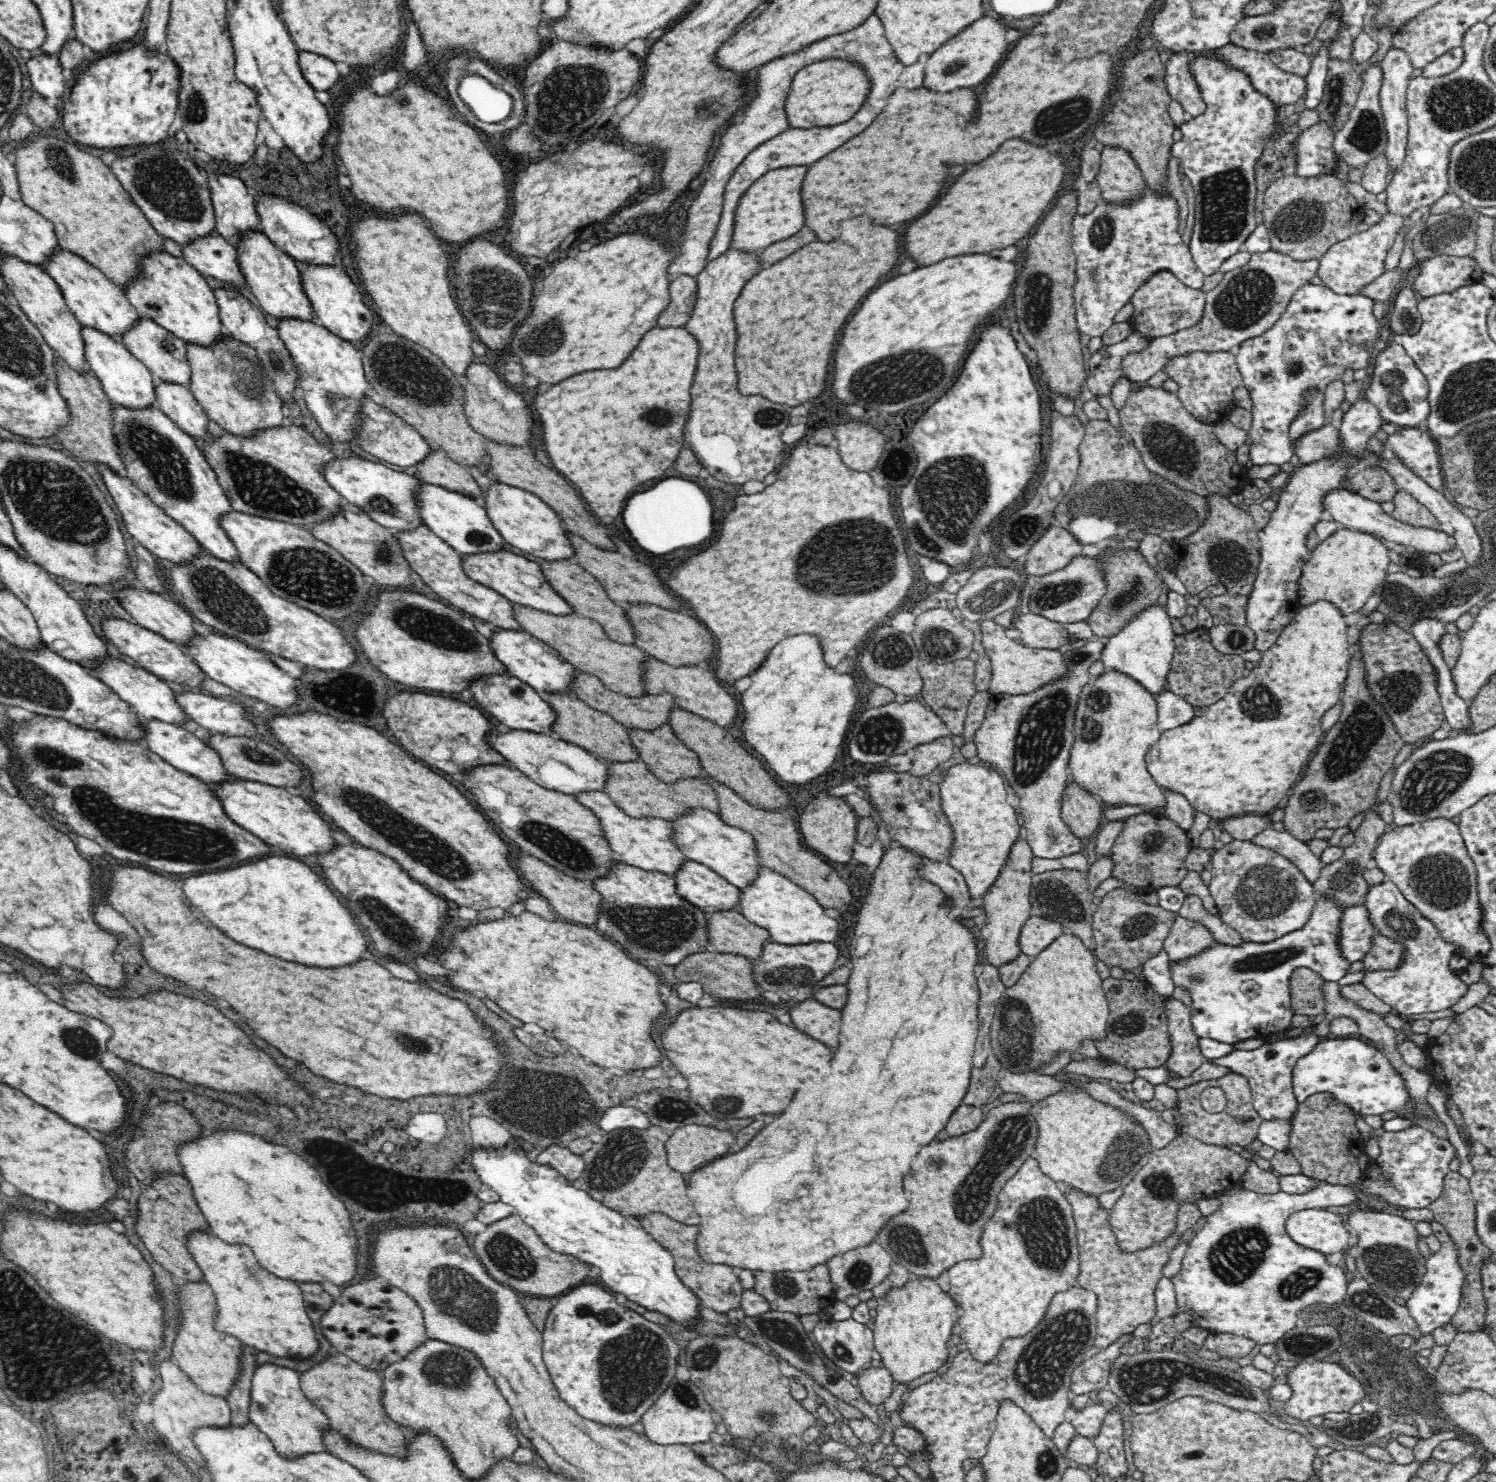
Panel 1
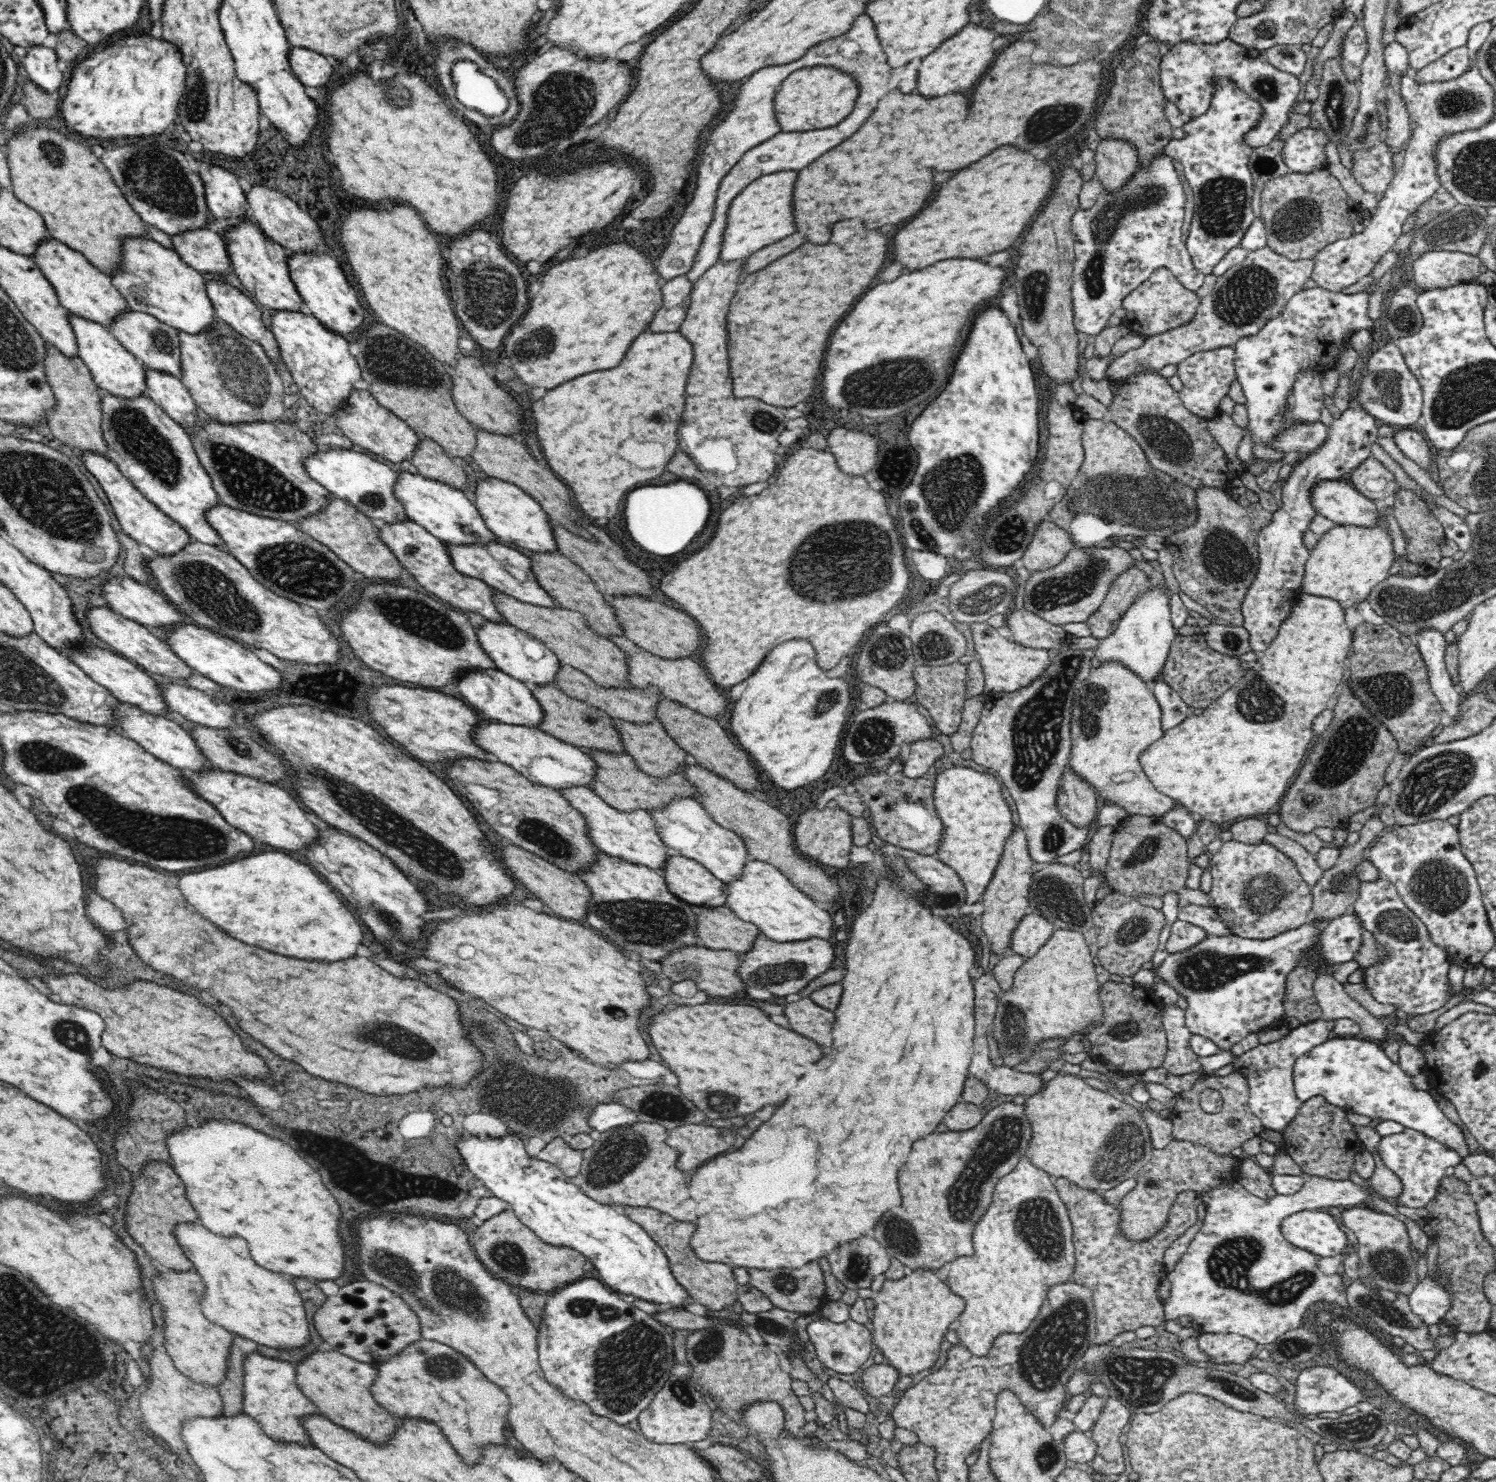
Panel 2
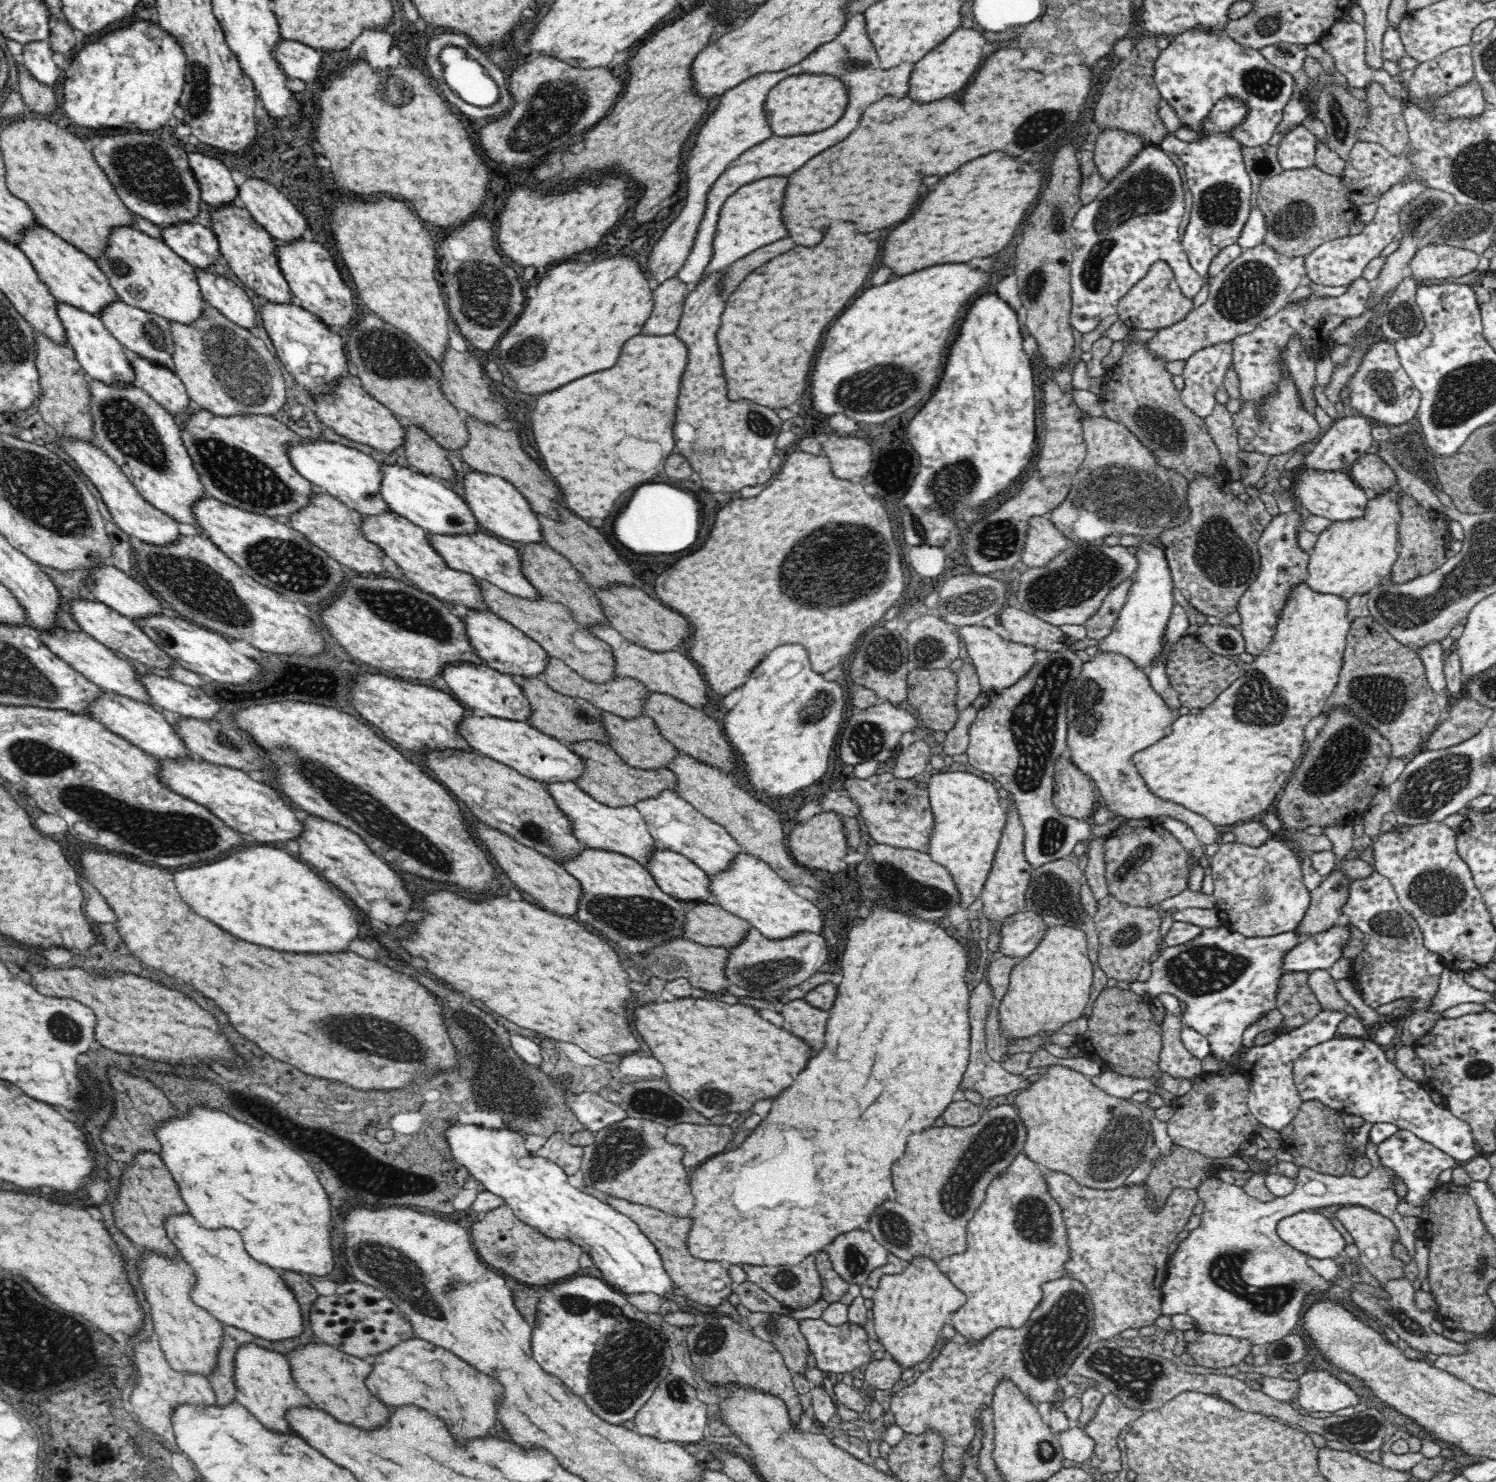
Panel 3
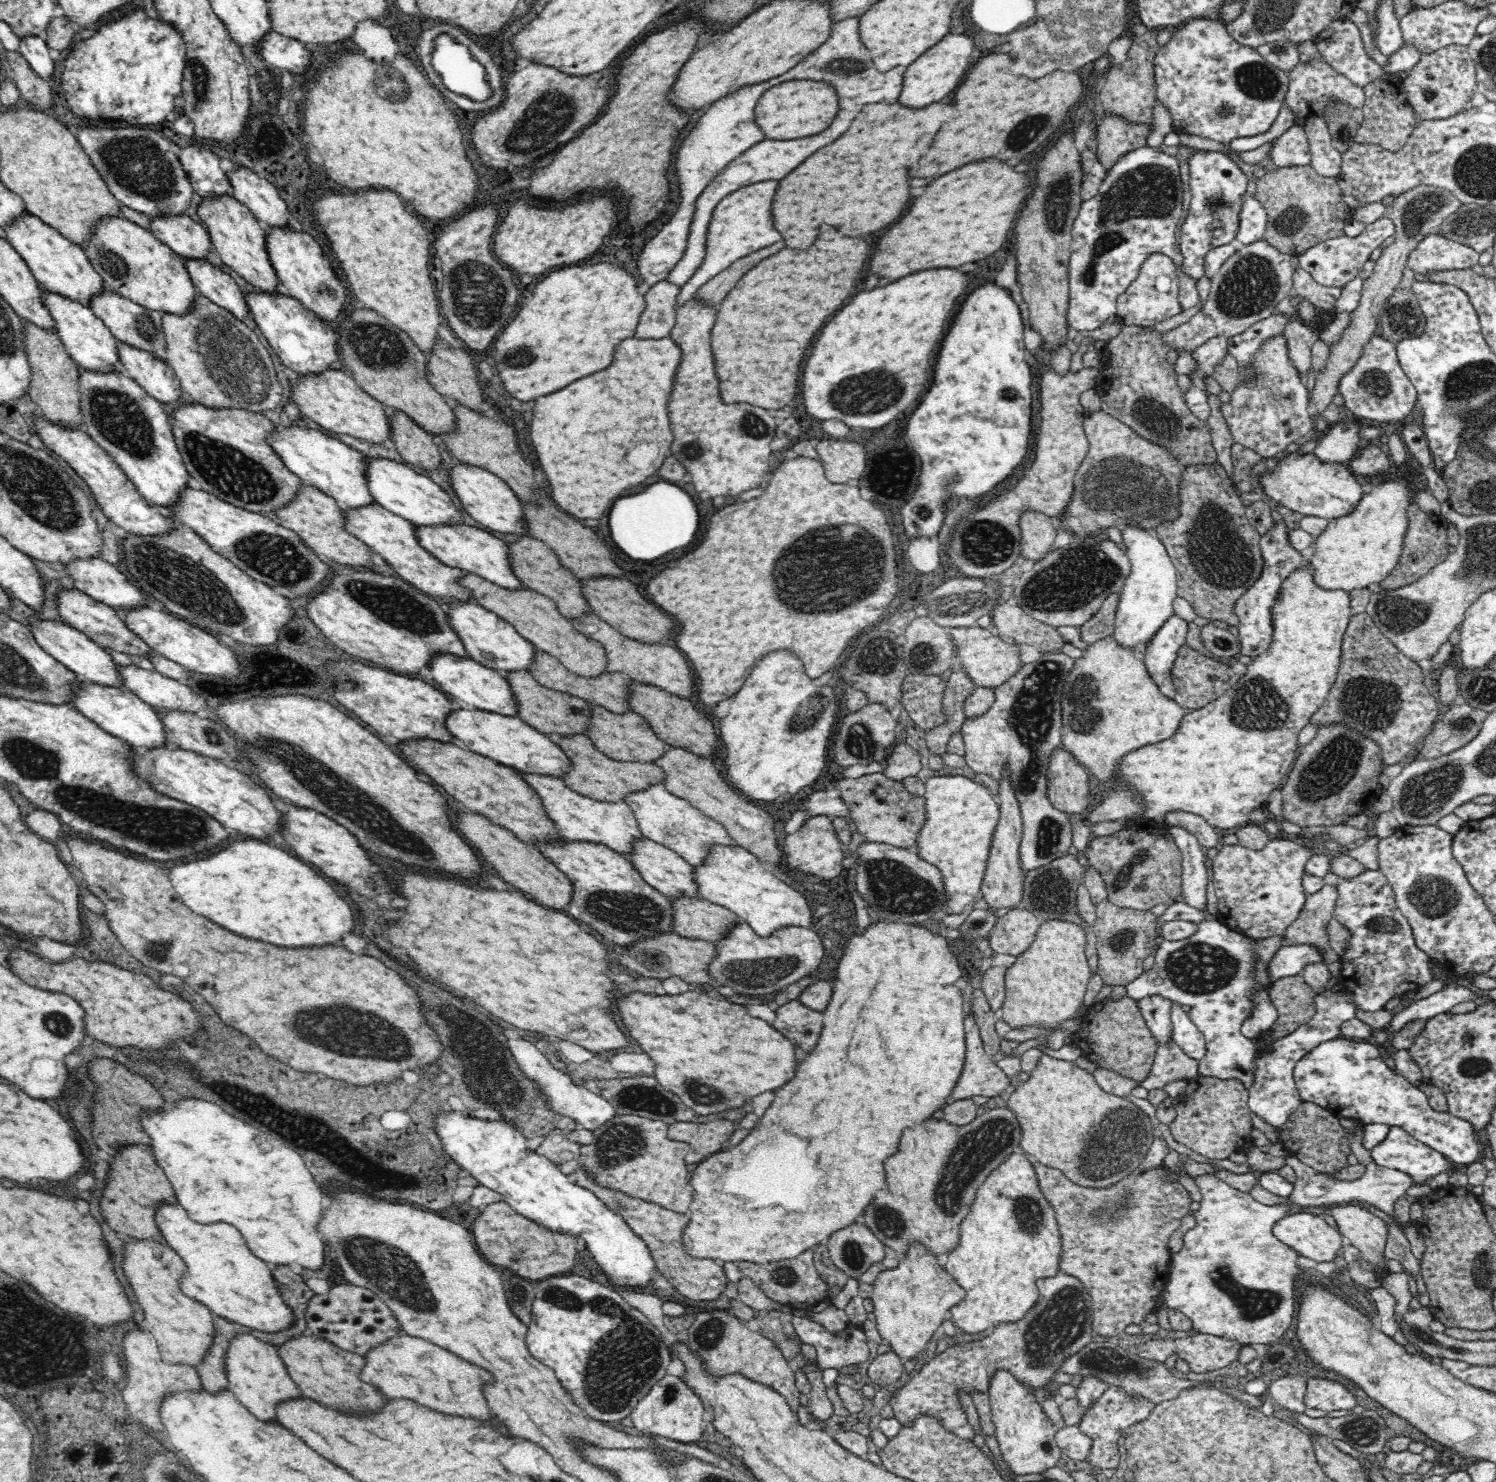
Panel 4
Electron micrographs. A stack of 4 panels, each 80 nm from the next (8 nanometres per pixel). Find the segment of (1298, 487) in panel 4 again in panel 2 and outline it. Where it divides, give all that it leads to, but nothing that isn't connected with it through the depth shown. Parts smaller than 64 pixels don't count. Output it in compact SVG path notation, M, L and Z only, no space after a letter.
M1318 480L1314 486L1310 486L1310 504L1317 514L1328 518L1336 525L1354 525L1370 527L1376 522L1379 514L1379 503L1364 496L1353 484L1346 480Z

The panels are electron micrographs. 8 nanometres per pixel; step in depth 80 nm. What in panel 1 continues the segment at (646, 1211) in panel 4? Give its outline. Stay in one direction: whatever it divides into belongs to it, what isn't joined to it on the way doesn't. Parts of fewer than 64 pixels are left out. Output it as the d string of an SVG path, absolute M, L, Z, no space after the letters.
M663 1213L634 1216L634 1221L667 1251L670 1251L675 1261L676 1275L698 1297L699 1304L708 1306L708 1308L712 1308L716 1312L725 1312L727 1314L731 1309L741 1307L743 1288L738 1279L738 1270L726 1264L709 1264L702 1261L696 1246L694 1246L696 1234L698 1234L696 1226L684 1226L684 1224L669 1218Z

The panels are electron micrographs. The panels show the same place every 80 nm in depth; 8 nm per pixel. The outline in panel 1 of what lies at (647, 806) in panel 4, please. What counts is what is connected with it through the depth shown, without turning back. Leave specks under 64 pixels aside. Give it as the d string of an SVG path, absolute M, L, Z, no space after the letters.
M699 806L684 810L674 820L666 821L670 821L670 829L672 829L670 837L685 859L705 864L738 888L746 888L748 884L752 884L752 880L758 874L760 861L757 856L757 844L754 843L750 833L724 823L718 814Z

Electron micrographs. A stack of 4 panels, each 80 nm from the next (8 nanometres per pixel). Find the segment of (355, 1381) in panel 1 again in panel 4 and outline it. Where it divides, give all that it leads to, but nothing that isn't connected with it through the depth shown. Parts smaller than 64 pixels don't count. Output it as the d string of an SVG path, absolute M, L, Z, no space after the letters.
M313 1333L298 1334L295 1338L278 1345L278 1355L286 1365L290 1378L300 1386L302 1394L318 1400L330 1408L370 1408L378 1410L386 1398L373 1384L368 1384L359 1375L365 1358L356 1352L344 1350L334 1343L316 1337Z

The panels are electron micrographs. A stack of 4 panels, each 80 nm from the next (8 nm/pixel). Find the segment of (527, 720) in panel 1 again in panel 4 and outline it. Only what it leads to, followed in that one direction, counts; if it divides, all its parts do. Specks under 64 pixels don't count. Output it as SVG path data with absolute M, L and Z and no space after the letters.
M436 652L428 660L426 667L429 668L432 679L436 678L436 682L440 684L444 693L450 692L450 694L454 694L454 698L460 698L476 709L486 709L488 712L496 712L504 716L517 716L516 703L510 693L510 685L506 683L506 679L499 671L494 671L468 656L442 654L441 652Z

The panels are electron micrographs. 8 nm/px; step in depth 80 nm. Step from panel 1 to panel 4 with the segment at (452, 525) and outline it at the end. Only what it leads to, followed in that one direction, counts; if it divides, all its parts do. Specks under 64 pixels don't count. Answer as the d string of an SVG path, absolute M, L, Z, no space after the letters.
M365 456L366 461L366 485L374 498L374 502L382 506L386 511L396 516L409 520L416 524L455 524L464 522L462 512L452 505L450 496L436 485L430 478L416 473L405 463L399 463L388 458L374 458Z

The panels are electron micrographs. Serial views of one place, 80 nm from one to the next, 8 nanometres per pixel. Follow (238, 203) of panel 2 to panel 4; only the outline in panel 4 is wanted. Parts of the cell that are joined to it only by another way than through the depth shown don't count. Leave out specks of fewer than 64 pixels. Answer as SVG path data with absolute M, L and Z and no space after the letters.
M180 142L174 145L176 148L178 159L180 159L180 165L192 185L192 190L200 196L220 196L222 194L230 194L231 186L226 172L220 168L220 160L215 153L210 150L204 150L197 145L184 144L180 146Z

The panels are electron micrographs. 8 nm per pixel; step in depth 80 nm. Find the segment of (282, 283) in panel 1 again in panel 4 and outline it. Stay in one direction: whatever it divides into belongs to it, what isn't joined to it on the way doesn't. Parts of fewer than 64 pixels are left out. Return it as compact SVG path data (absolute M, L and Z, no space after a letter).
M232 194L202 196L196 212L209 233L213 252L244 280L260 288L261 292L276 292L279 282L268 259L264 225L255 218L253 212Z

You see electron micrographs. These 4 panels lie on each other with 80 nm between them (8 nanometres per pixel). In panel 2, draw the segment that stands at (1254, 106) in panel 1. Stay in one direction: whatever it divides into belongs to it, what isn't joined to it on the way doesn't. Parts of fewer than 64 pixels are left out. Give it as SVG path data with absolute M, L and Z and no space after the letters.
M1222 79L1217 82L1217 89L1214 91L1209 109L1184 124L1183 130L1187 136L1182 139L1170 140L1164 146L1163 153L1171 159L1180 161L1193 192L1194 209L1193 218L1190 224L1190 234L1185 242L1189 256L1197 271L1205 276L1212 275L1213 269L1221 262L1221 259L1234 248L1239 247L1242 237L1248 231L1248 226L1256 217L1251 205L1253 198L1253 176L1248 168L1248 156L1252 154L1253 148L1244 143L1242 136L1256 126L1256 122L1262 116L1262 105L1252 100L1244 91L1234 87L1232 81Z

